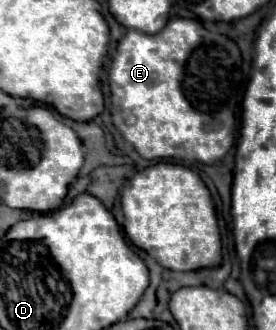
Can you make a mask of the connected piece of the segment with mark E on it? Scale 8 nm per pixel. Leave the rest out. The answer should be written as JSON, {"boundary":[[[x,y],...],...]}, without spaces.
{"boundary":[[[174,17],[160,33],[146,35],[128,31],[118,43],[110,69],[112,121],[144,159],[166,157],[214,165],[234,143],[234,109],[242,101],[244,89],[246,83],[238,45],[226,35],[206,31],[194,19]]]}

